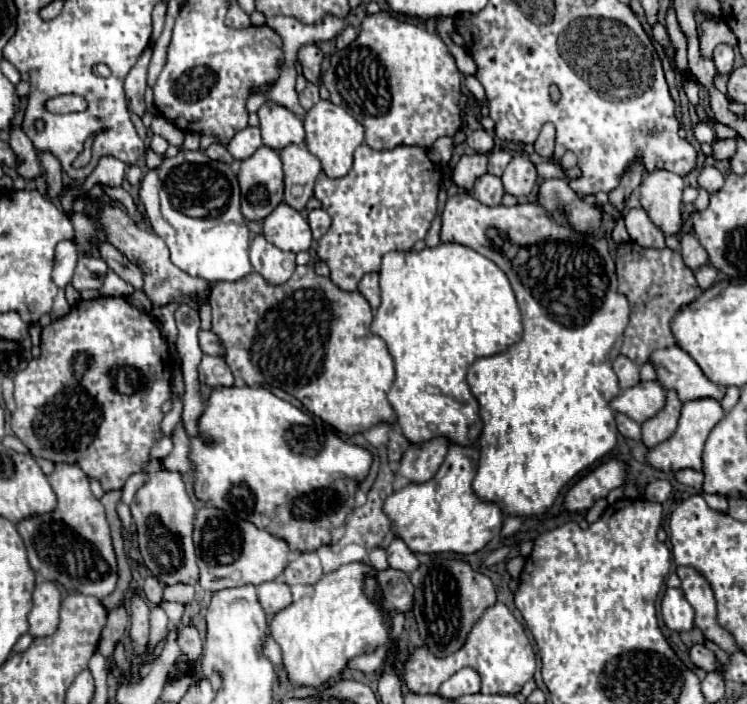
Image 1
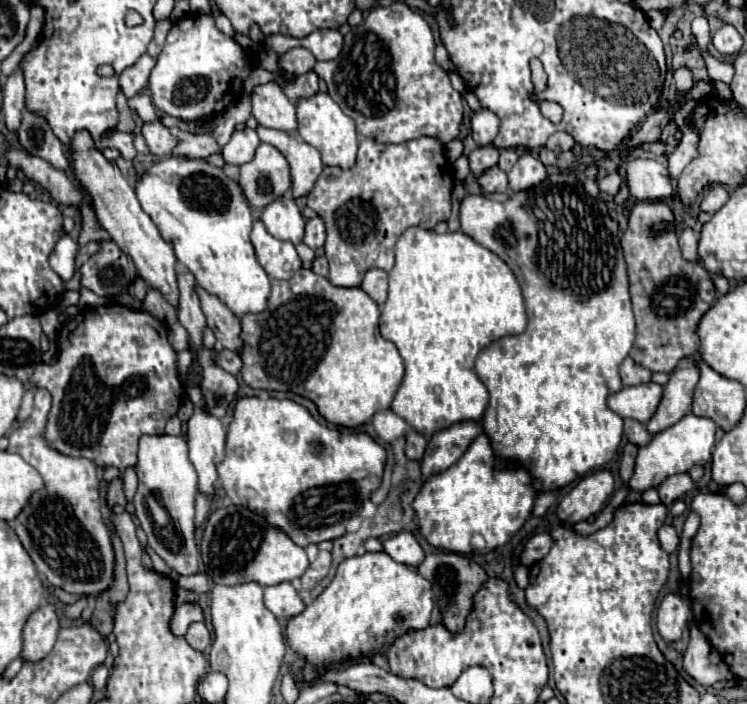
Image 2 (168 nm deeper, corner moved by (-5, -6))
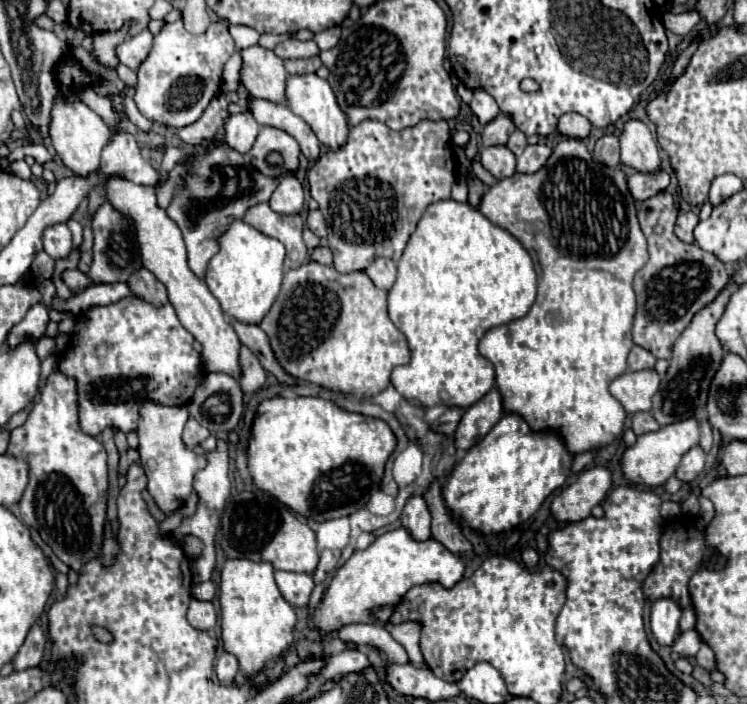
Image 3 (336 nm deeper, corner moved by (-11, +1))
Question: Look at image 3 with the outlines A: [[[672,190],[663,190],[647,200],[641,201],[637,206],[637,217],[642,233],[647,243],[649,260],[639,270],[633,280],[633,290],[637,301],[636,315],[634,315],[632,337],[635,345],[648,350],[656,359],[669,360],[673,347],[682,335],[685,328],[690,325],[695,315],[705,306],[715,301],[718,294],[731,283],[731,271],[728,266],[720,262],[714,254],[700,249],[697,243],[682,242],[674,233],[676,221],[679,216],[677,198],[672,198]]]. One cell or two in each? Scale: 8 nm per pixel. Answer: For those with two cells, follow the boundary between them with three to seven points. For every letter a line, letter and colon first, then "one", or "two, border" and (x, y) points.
A: one

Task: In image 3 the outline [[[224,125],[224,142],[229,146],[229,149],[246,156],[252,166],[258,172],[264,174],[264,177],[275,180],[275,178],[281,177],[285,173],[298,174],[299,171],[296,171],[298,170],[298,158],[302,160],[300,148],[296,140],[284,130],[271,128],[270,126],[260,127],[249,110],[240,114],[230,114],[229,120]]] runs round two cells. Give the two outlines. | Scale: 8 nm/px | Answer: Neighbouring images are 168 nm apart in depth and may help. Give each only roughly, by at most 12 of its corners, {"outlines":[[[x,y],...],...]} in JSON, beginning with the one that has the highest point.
{"outlines":[[[249,110],[230,114],[224,142],[246,156],[261,128]],[[263,126],[246,158],[264,177],[298,174],[290,134]]]}

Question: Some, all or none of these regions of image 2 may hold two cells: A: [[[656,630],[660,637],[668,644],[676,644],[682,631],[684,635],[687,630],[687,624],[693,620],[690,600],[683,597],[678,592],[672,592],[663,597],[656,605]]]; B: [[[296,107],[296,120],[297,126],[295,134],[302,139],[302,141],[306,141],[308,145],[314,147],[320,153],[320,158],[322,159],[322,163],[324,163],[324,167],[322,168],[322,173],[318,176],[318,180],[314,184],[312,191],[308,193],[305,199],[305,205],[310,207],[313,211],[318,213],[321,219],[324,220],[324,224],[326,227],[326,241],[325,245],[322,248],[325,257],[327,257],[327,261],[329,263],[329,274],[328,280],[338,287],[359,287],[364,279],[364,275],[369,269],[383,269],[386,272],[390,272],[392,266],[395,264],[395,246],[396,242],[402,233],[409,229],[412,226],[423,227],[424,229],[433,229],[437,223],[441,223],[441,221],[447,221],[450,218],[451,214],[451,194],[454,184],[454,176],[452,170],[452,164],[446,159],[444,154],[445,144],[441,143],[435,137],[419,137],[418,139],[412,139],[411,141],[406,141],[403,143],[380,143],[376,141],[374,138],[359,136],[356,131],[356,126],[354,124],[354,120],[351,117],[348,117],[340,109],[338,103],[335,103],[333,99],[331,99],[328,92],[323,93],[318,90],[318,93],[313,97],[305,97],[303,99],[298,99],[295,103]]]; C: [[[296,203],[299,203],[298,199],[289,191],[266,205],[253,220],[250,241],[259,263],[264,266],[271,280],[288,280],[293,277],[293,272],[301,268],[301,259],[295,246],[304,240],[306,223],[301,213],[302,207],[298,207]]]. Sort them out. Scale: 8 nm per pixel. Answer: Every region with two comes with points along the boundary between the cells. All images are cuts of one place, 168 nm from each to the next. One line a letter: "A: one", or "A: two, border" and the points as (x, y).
A: one
B: two, border (359, 136), (355, 160), (351, 166), (348, 168), (331, 165), (325, 166)
C: two, border (258, 216), (262, 224), (273, 236), (281, 240), (288, 240), (294, 246)

